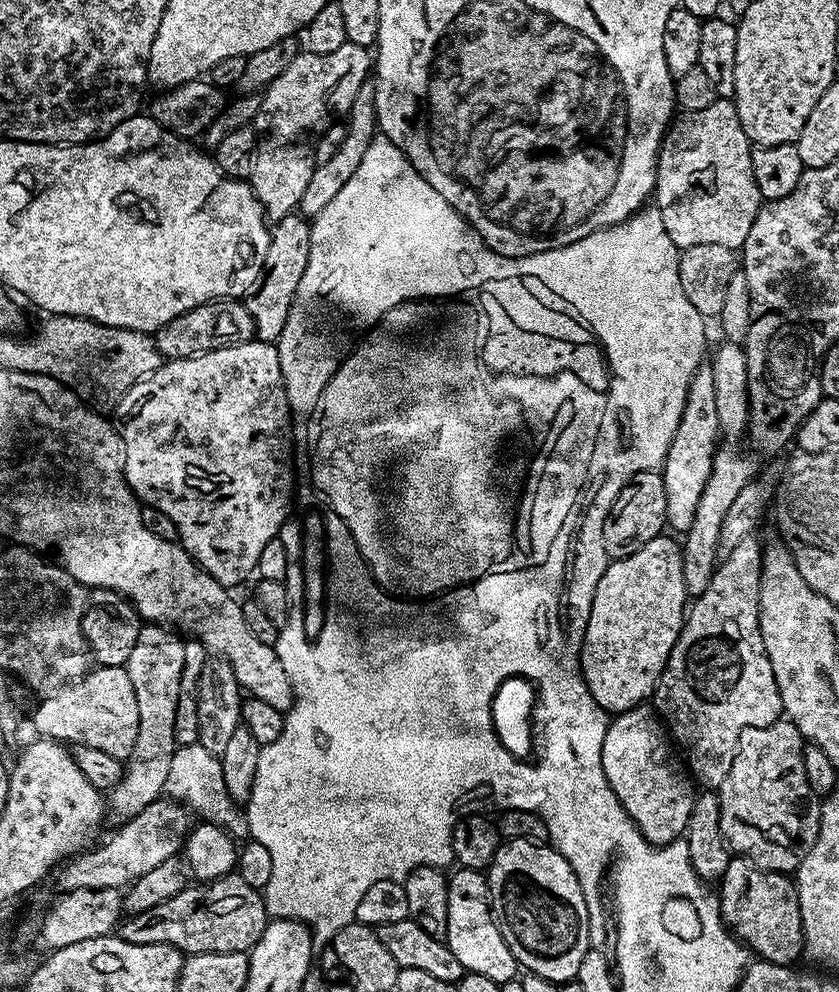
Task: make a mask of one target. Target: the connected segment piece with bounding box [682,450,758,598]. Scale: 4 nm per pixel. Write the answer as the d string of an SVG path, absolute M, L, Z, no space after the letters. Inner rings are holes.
M717 451L714 466L710 470L710 478L706 482L706 490L702 490L702 499L698 502L698 510L690 530L683 537L682 576L686 578L686 590L689 597L695 598L710 586L710 578L716 573L718 563L718 533L722 530L722 518L730 511L734 498L742 491L742 486L757 479L756 460L744 452Z

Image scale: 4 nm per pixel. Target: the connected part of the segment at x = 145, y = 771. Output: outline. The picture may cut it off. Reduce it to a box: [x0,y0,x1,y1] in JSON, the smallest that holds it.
[106,623,185,821]

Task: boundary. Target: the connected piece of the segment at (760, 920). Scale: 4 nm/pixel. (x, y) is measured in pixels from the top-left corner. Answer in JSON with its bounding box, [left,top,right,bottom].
[718,858,805,966]

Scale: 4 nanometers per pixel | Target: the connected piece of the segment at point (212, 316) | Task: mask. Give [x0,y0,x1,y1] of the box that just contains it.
[154,299,254,361]

